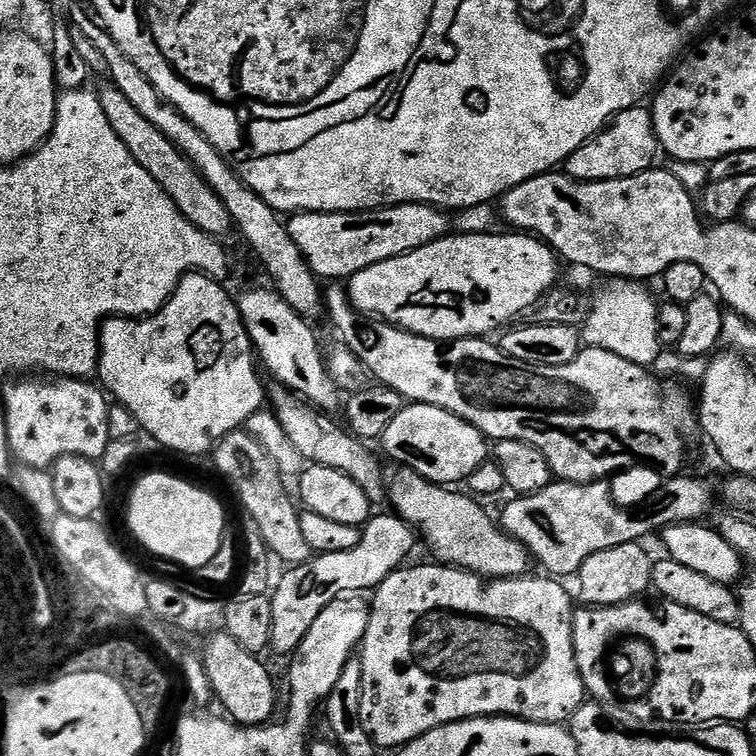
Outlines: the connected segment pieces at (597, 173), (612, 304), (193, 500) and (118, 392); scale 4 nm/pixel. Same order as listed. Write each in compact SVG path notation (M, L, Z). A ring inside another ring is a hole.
M637 106L627 108L616 113L595 136L574 154L566 162L567 175L574 180L620 180L638 175L639 172L647 172L653 167L652 159L658 153L656 143L656 131L652 121L652 113L647 107Z
M616 278L605 284L608 285L597 294L596 300L594 296L594 299L591 301L588 316L583 322L583 343L589 348L610 350L614 354L618 354L618 358L626 358L635 364L652 366L652 363L659 358L660 352L662 353L662 345L658 338L657 301L652 301L651 294L644 289L647 287L640 282L633 282L627 278Z
M152 472L144 476L132 488L132 497L128 500L128 524L132 532L153 552L164 560L173 560L184 568L199 570L214 558L218 546L226 539L224 532L224 508L208 492L203 492L196 484L188 480L179 480L176 476L167 476L164 472Z
M189 272L178 282L178 286L172 291L170 299L154 315L139 318L109 316L100 326L100 367L98 369L98 380L105 393L115 403L126 406L126 410L130 410L130 414L134 414L134 418L140 423L141 429L145 433L148 431L162 447L173 448L176 452L185 452L188 456L196 456L199 452L211 453L214 445L222 437L227 436L229 432L243 429L247 425L248 419L256 412L261 411L266 404L266 388L264 392L264 384L260 381L259 374L256 373L258 364L254 359L252 339L248 336L244 320L240 316L237 301L233 297L232 300L228 297L228 292L223 288L224 286L221 281L213 280L211 276L206 276L203 272Z

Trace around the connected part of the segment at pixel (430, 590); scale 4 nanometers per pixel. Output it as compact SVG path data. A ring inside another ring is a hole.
M431 562L432 564L420 564L417 568L408 568L402 566L394 574L390 574L390 578L386 578L381 582L370 600L370 622L366 626L366 634L362 641L362 647L358 652L358 659L362 662L362 706L360 707L360 717L362 718L362 726L366 730L366 734L370 734L372 743L377 749L393 748L399 750L411 740L417 740L422 734L426 734L435 728L441 728L443 724L456 724L459 720L475 720L482 716L510 716L518 720L529 720L530 722L538 722L539 724L559 724L571 721L572 714L580 708L581 704L586 700L586 689L584 679L580 676L578 670L578 662L576 661L576 651L574 650L574 642L572 641L572 617L574 615L574 607L572 608L572 600L568 597L568 592L563 588L561 581L556 578L545 578L543 575L535 576L529 574L527 576L513 576L510 580L498 580L495 578L485 578L478 576L474 572L469 572L463 568L454 568L445 566L439 562Z

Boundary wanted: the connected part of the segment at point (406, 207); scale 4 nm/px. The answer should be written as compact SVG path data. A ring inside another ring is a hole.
M389 204L387 208L373 208L370 212L298 212L287 221L290 238L302 250L304 261L321 281L344 282L358 270L398 258L410 250L418 250L435 240L449 235L449 213L433 204Z

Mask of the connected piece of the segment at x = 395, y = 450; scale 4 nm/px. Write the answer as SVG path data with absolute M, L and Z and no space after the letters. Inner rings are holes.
M409 403L386 426L382 437L383 455L397 460L397 465L409 468L426 478L429 484L456 486L467 481L478 466L482 466L490 456L490 444L484 435L470 422L429 404Z

